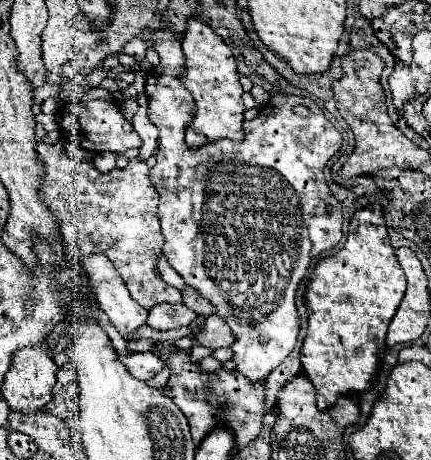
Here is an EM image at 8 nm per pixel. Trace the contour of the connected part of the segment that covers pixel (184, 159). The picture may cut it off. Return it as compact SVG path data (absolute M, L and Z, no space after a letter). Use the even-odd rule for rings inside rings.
M168 28L158 30L154 34L154 50L160 56L160 64L146 76L146 96L148 116L160 130L152 182L160 192L158 218L166 240L162 252L186 284L204 296L230 326L236 338L232 344L234 372L246 376L250 382L262 382L296 346L300 318L294 294L310 260L342 240L342 206L324 180L324 166L340 150L342 134L312 98L272 94L258 116L244 122L244 140L228 140L228 158L204 158L208 150L204 146L190 148L182 136L178 104L182 102L182 86L176 80L184 62L180 40ZM296 104L310 106L312 116L296 116L292 112ZM326 202L332 204L332 214L328 214Z

